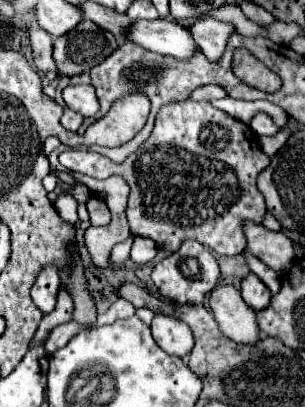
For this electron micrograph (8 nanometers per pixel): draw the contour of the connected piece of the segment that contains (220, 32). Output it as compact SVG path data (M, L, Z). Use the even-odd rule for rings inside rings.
M215 18L199 20L197 24L191 26L191 34L195 34L195 42L199 42L199 48L209 62L221 60L227 40L233 32L235 32L235 26L231 22L221 22Z

